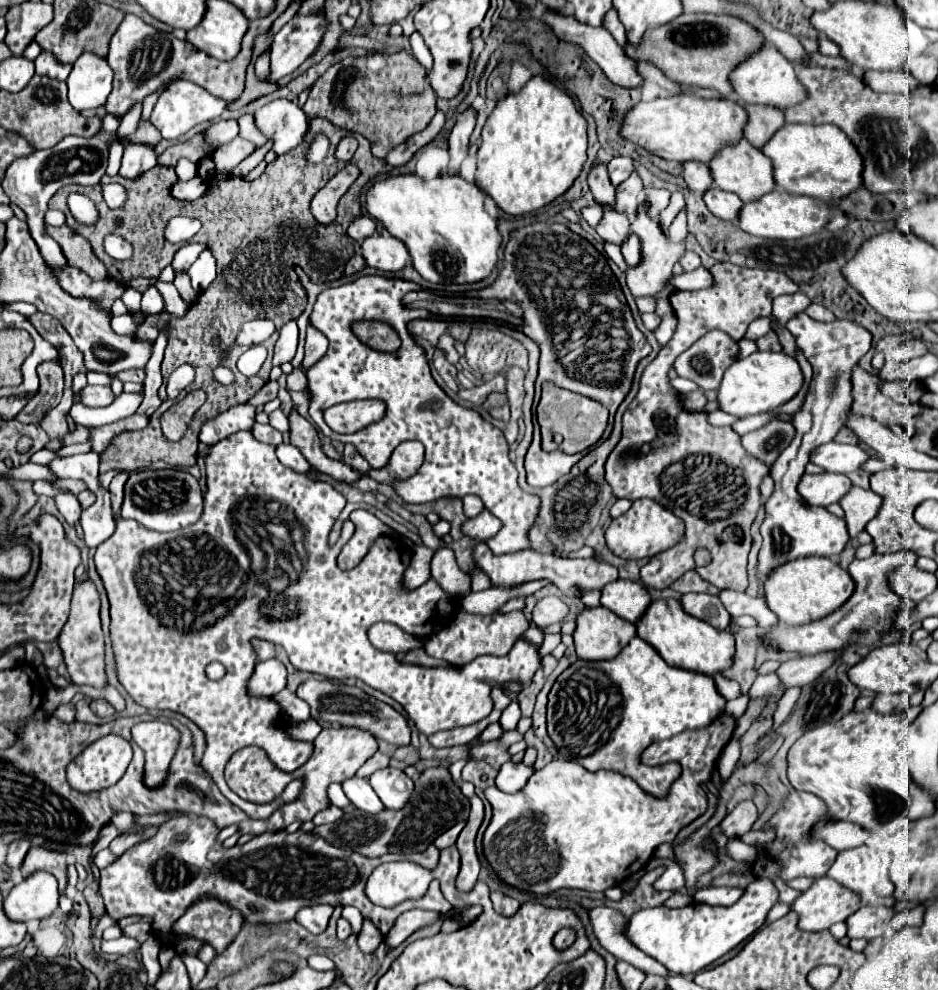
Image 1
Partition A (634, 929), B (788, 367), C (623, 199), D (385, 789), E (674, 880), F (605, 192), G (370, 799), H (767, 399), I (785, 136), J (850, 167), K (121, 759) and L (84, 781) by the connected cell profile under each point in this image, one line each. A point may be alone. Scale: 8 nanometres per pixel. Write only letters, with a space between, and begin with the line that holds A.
A
B H
C
D
E
F
G
I J
K L

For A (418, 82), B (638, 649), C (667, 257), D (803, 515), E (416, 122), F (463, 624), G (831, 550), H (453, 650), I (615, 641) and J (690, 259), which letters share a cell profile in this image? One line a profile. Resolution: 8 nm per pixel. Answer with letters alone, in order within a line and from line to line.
A E
B
C
D G
F H
I
J

